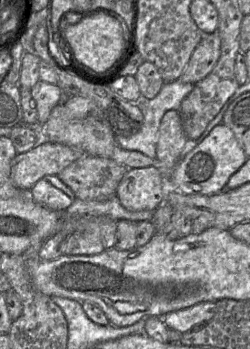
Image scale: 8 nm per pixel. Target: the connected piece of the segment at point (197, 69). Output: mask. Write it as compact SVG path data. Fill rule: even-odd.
M216 32L203 34L183 73L178 78L184 83L196 84L216 65L221 53L221 40Z

